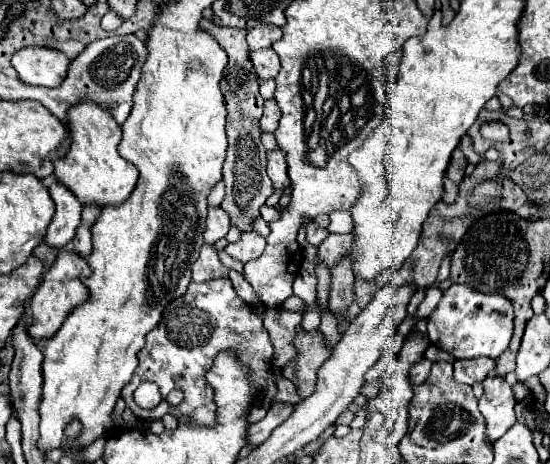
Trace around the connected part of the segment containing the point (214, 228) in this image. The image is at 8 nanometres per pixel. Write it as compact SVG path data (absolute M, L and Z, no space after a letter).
M209 209L207 215L207 229L205 229L205 243L215 245L219 239L225 239L229 231L229 215L223 209Z

